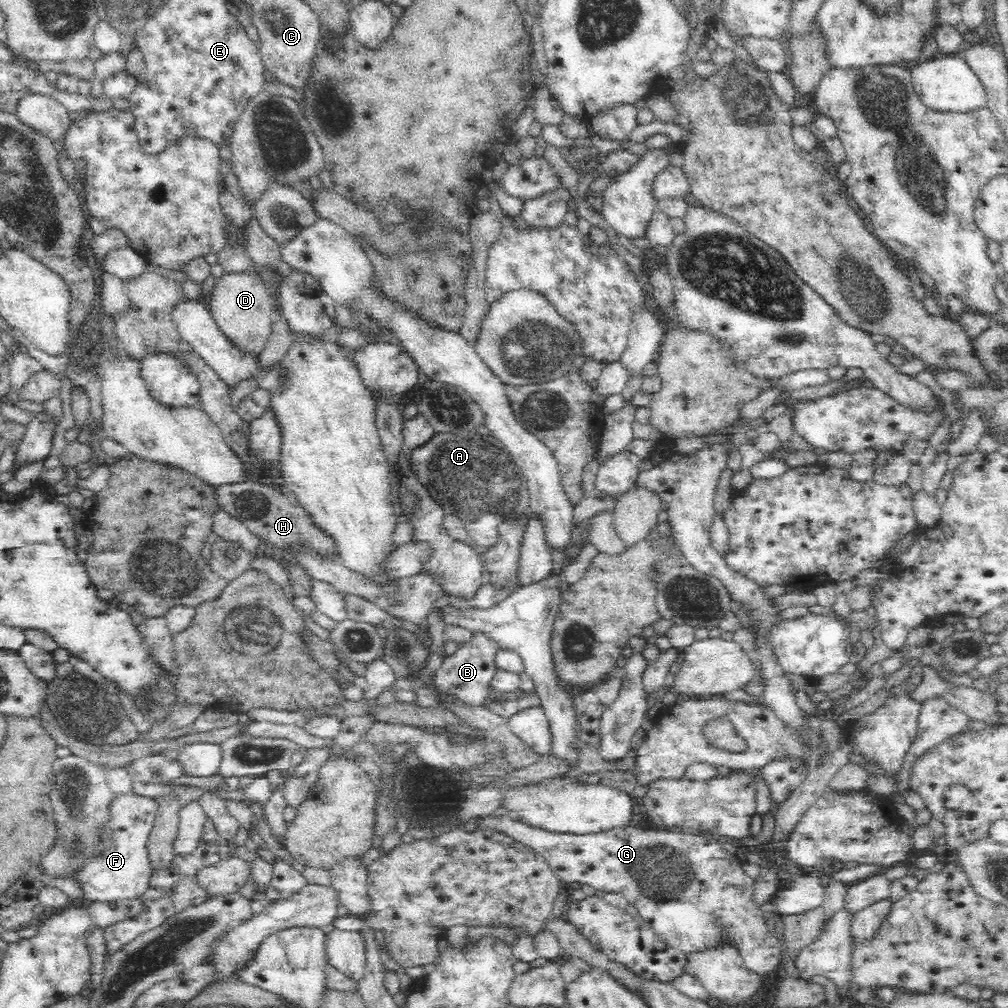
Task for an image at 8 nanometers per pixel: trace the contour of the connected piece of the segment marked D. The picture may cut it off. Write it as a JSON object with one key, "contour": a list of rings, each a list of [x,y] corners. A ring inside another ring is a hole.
{"contour":[[[255,272],[243,274],[227,274],[216,280],[216,286],[208,298],[207,309],[220,330],[222,336],[240,354],[257,356],[264,350],[266,343],[271,336],[271,315],[277,311],[276,302],[267,286],[258,278]]]}

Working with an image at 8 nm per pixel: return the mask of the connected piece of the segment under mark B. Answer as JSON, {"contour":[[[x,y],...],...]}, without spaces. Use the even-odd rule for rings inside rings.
{"contour":[[[473,632],[474,636],[459,645],[458,650],[450,656],[446,656],[440,668],[436,669],[433,684],[437,690],[443,690],[447,694],[455,694],[457,700],[465,702],[468,706],[486,706],[490,699],[488,692],[491,688],[491,680],[498,669],[495,663],[495,654],[500,646],[497,640],[488,636],[486,632]]]}

